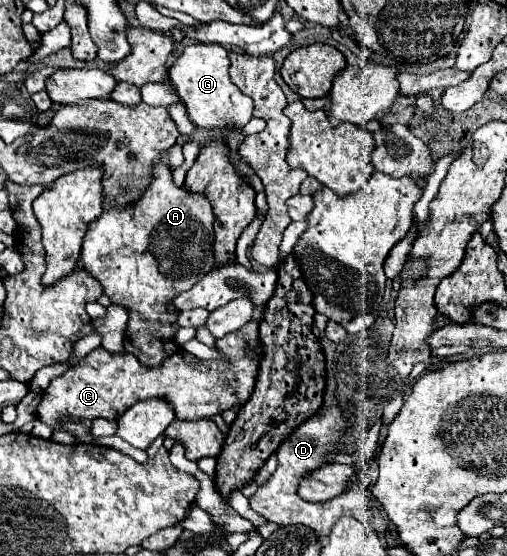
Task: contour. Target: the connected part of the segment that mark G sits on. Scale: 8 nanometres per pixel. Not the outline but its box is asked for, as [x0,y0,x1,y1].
[169,43,253,129]

